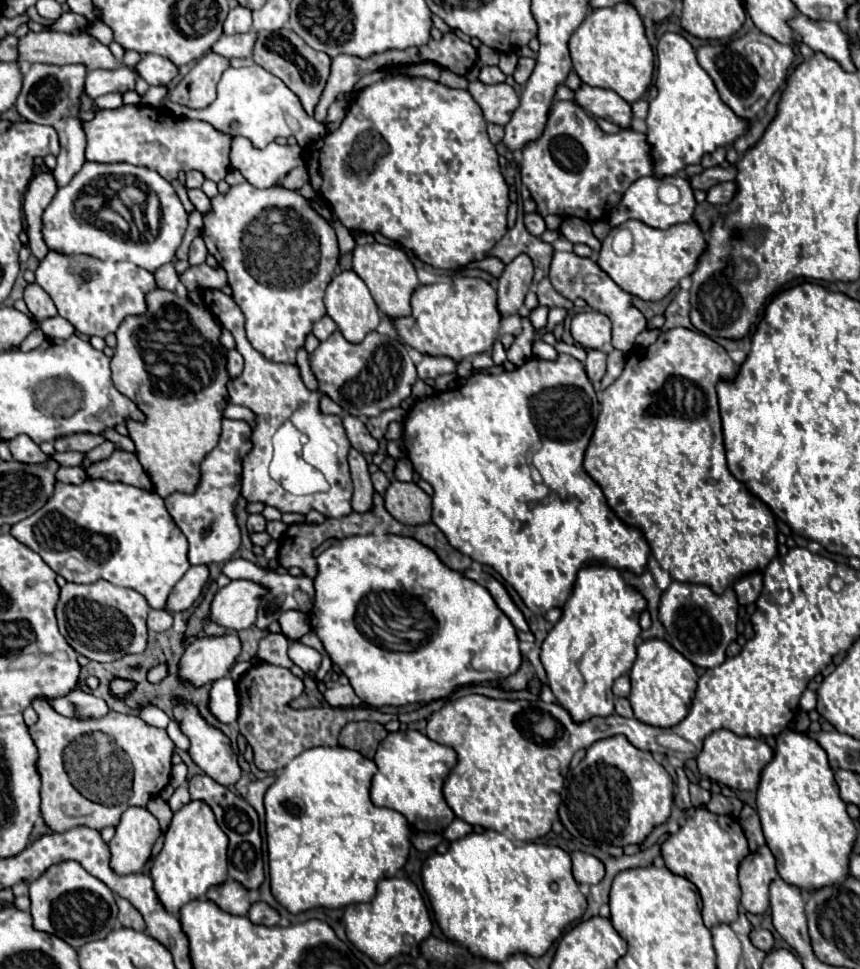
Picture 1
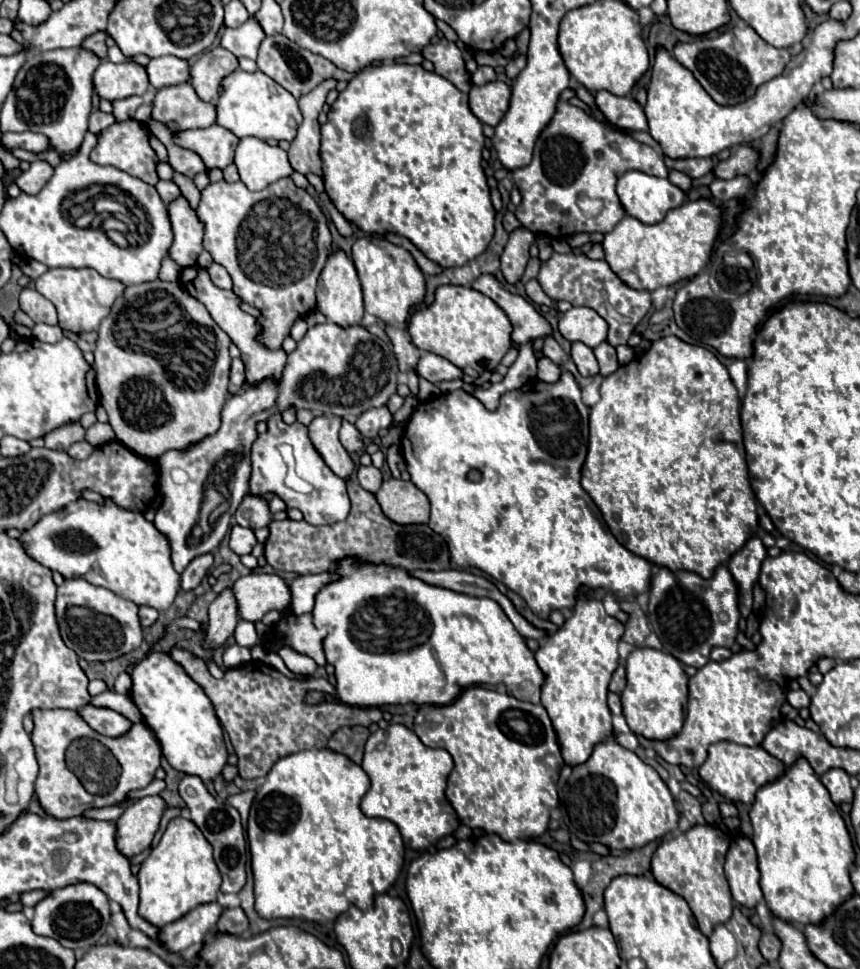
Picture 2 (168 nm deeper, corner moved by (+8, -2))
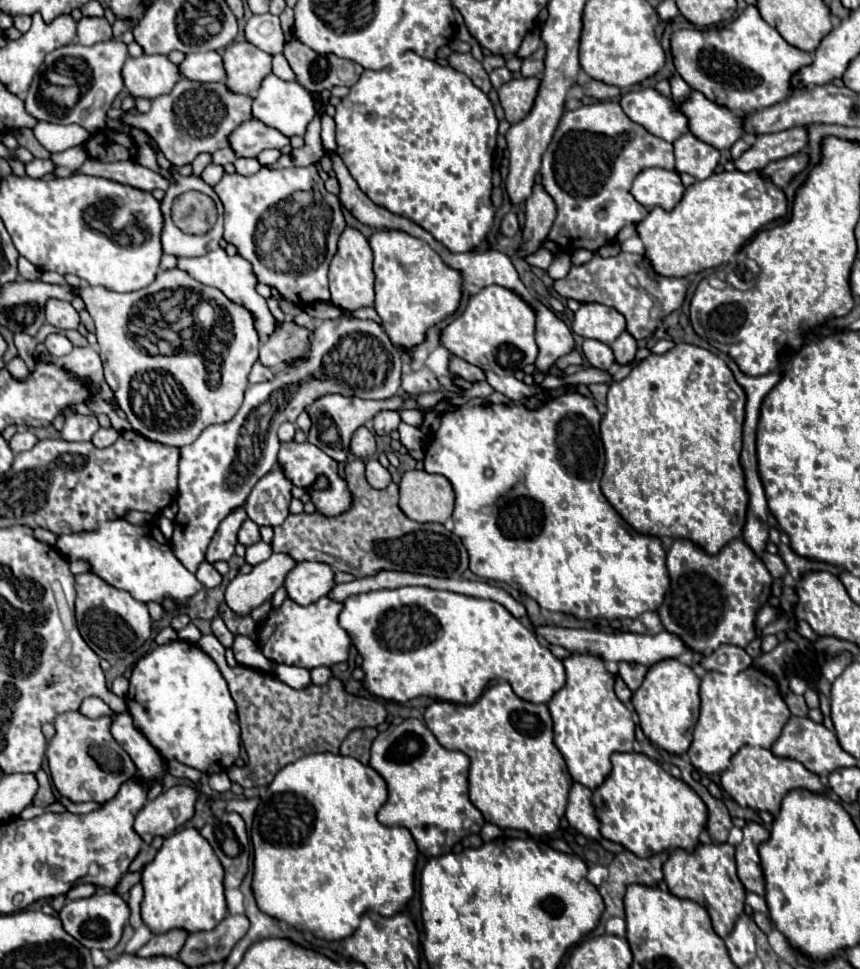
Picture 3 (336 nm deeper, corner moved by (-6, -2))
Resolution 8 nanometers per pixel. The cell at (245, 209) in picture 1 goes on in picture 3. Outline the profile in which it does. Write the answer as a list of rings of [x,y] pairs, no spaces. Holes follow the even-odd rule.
[[[262,167],[250,177],[232,173],[214,191],[224,205],[224,239],[252,265],[260,283],[274,287],[300,309],[330,299],[328,269],[346,225],[338,197],[324,189],[316,167]]]

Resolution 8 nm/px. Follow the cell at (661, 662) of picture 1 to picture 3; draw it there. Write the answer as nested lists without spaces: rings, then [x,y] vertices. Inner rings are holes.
[[[662,659],[648,667],[644,683],[632,695],[632,705],[640,719],[644,735],[658,747],[666,749],[668,753],[682,755],[688,751],[692,743],[692,733],[700,709],[698,687],[700,687],[700,677],[694,673],[690,665],[684,665],[678,659]]]

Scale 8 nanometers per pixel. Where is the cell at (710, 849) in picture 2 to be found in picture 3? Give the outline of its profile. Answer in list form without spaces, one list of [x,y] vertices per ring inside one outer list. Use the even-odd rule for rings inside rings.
[[[708,843],[708,845],[698,845],[692,853],[684,849],[674,849],[670,857],[664,863],[664,881],[676,897],[696,901],[702,905],[714,925],[714,931],[724,939],[736,919],[744,911],[744,899],[746,899],[746,889],[740,883],[736,875],[736,861],[734,861],[734,845],[730,843]]]

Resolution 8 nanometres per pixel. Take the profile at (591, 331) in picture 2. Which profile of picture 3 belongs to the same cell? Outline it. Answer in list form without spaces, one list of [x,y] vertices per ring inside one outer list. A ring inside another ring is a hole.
[[[582,303],[574,315],[572,331],[584,339],[596,339],[610,345],[626,329],[624,317],[600,303]]]

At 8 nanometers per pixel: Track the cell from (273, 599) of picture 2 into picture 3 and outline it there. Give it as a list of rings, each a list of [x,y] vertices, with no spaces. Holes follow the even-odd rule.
[[[298,563],[284,579],[288,597],[298,605],[310,605],[334,585],[334,571],[322,563]]]

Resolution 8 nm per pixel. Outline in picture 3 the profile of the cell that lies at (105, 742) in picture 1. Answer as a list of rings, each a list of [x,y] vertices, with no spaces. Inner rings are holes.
[[[78,711],[60,713],[54,719],[56,735],[50,739],[50,745],[48,745],[48,751],[46,751],[46,759],[48,759],[50,777],[52,777],[54,787],[58,789],[58,793],[62,797],[70,799],[72,803],[84,803],[84,801],[106,803],[106,801],[116,797],[116,793],[120,791],[122,783],[126,783],[126,781],[136,777],[136,765],[132,763],[130,755],[110,735],[110,721],[112,721],[110,717],[90,719],[90,717],[84,717]],[[92,743],[102,743],[102,745],[106,745],[110,749],[106,749],[102,745],[92,745]],[[112,749],[116,753],[122,753],[122,761],[124,761],[124,773],[122,775],[114,775],[114,773],[122,771],[122,767],[120,767],[122,763],[120,763],[120,757]]]

